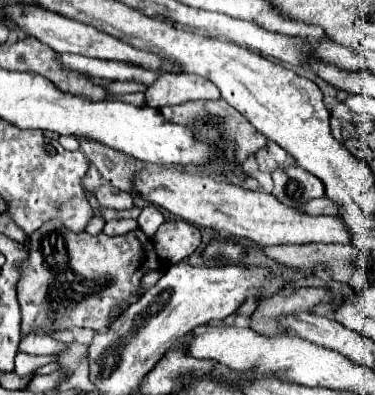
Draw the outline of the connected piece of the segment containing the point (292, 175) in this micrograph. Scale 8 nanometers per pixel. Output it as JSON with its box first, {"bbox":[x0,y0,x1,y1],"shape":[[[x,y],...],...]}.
{"bbox":[272,165,324,207],"shape":[[[298,165],[276,169],[272,173],[272,179],[274,179],[272,195],[280,203],[290,207],[300,207],[302,203],[324,195],[322,181]]]}

